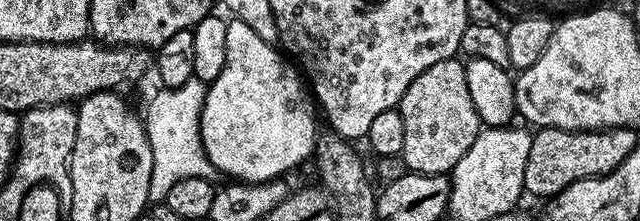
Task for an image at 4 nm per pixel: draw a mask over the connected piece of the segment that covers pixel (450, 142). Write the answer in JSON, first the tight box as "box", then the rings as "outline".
{"box":[397,58,481,175],"outline":[[[462,58],[437,61],[437,65],[429,65],[409,89],[405,89],[403,100],[397,110],[405,121],[405,149],[401,163],[408,172],[416,175],[447,175],[469,153],[469,145],[479,135],[481,124],[477,117],[477,109],[473,107],[473,97],[469,97],[469,85],[465,81],[465,63]]]}

